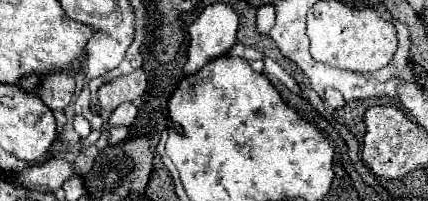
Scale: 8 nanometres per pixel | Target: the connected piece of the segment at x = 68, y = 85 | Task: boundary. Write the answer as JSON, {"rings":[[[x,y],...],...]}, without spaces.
{"rings":[[[55,73],[55,75],[51,75],[47,79],[47,83],[41,85],[39,99],[43,99],[43,103],[47,107],[51,107],[53,111],[55,109],[63,111],[69,105],[73,93],[75,93],[75,79],[73,79],[73,75],[67,75],[67,73],[57,75]]]}

